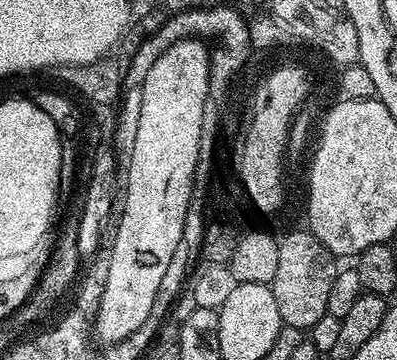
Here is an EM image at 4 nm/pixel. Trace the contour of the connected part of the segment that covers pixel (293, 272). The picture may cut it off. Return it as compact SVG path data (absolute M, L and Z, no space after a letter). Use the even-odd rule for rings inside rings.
M309 229L294 230L278 243L280 260L276 264L276 276L272 289L276 296L276 308L280 308L283 326L291 326L303 332L310 332L316 323L326 315L328 295L332 280L336 280L340 266L335 255Z

